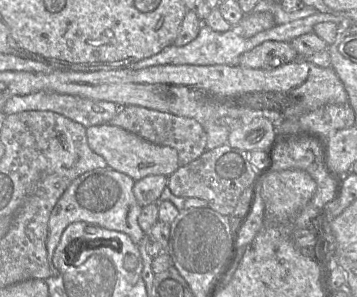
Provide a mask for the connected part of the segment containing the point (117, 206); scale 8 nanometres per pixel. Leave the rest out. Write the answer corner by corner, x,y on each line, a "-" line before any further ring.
110,168
95,169
77,177
65,190
53,208
49,218
49,235
47,239
47,260
50,269
53,254
60,242
64,230
73,222
85,222
108,230
127,234
139,245
145,232
138,224
142,208
134,195
135,181
126,174

